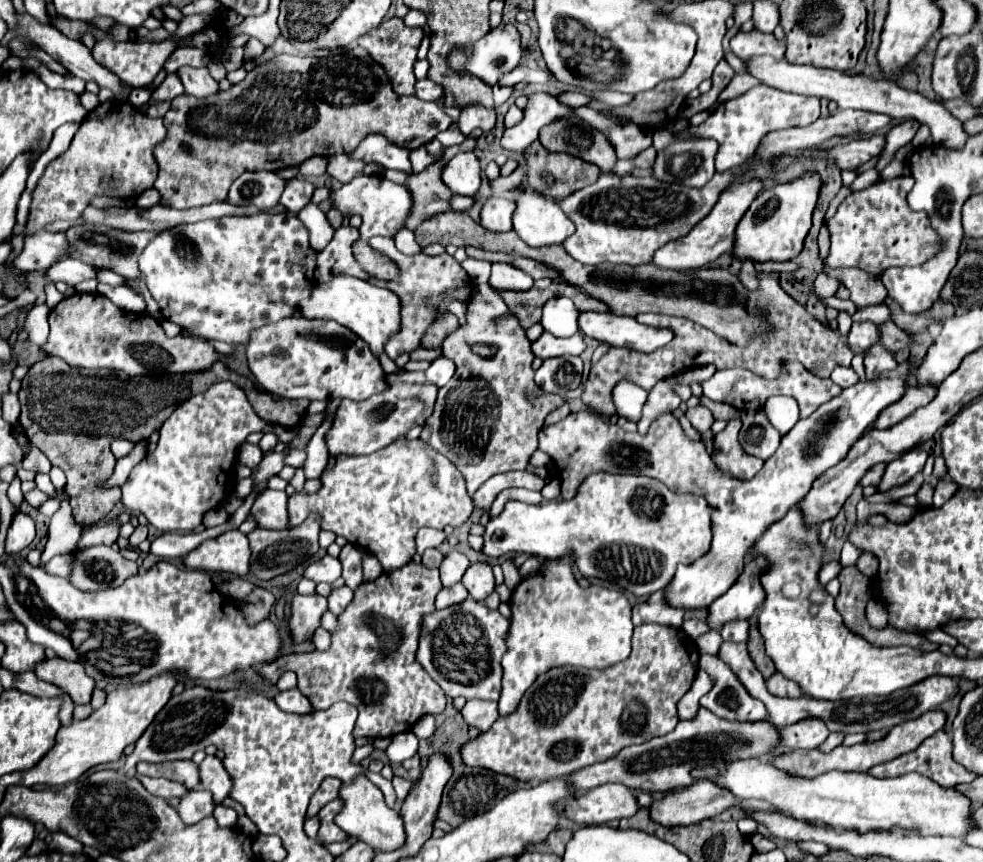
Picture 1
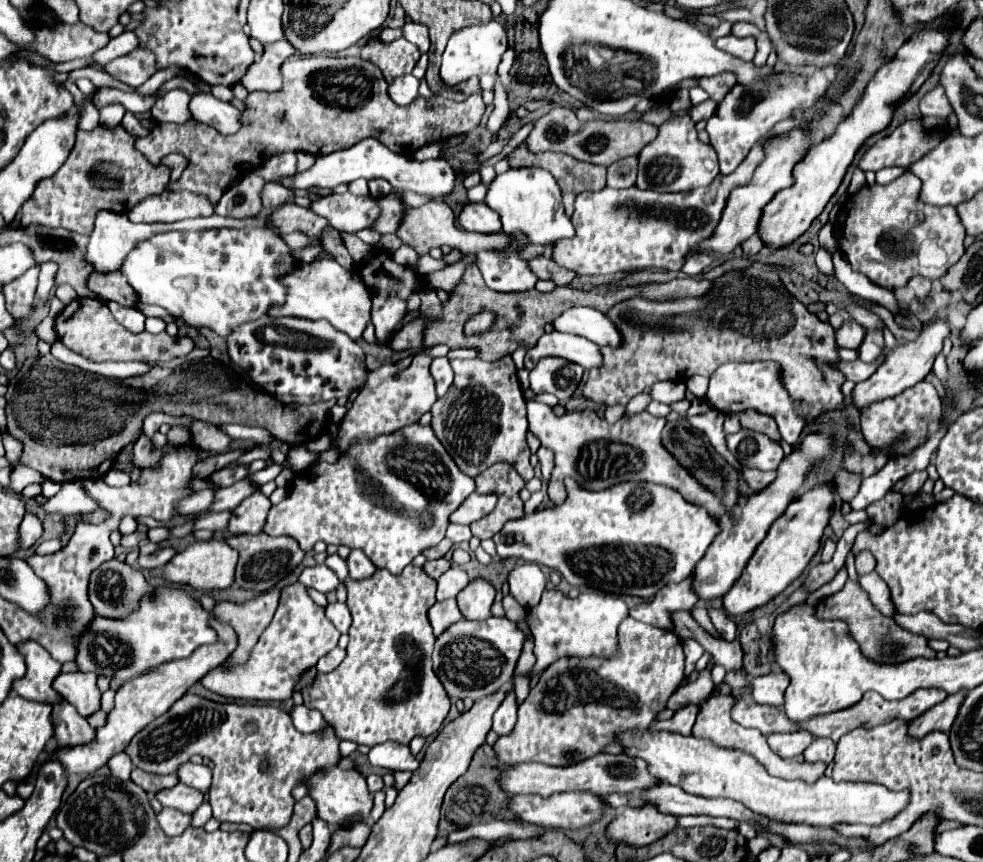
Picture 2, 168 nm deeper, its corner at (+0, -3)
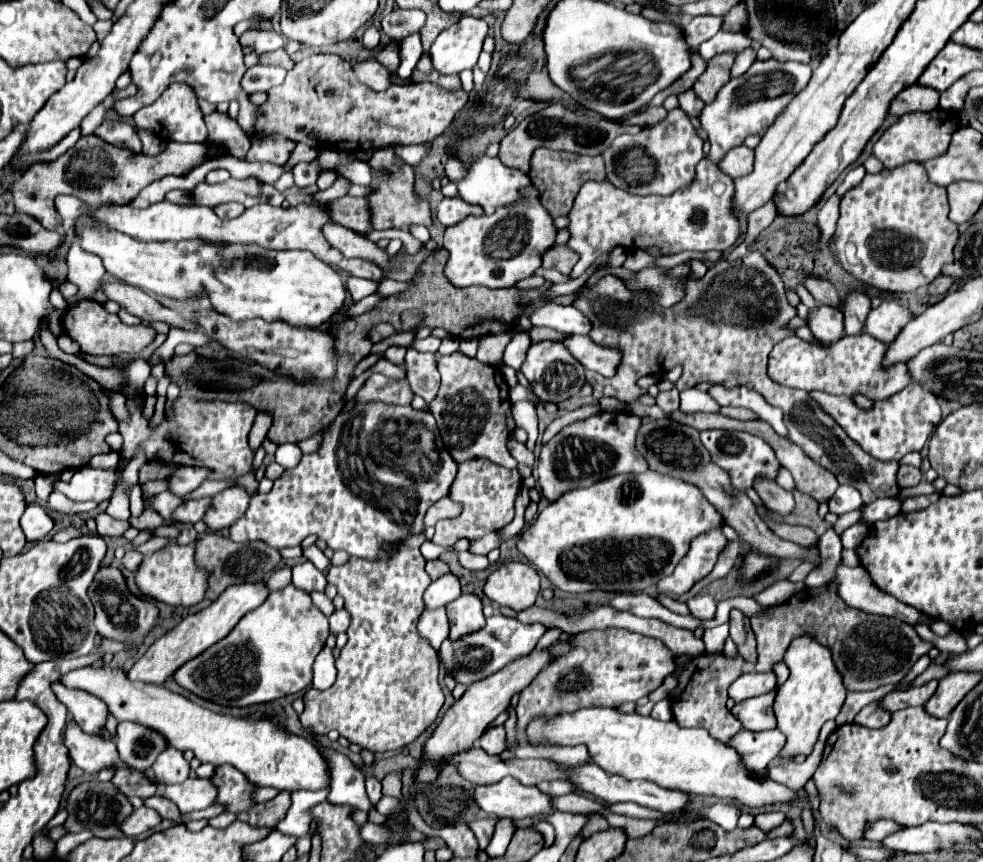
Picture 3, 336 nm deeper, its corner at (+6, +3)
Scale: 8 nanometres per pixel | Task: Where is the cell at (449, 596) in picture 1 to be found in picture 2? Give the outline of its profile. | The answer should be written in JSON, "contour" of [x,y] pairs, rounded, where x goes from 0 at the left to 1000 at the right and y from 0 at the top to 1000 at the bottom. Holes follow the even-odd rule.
{"contour":[[[457,694],[453,698],[443,698],[436,705],[436,719],[438,719],[443,738],[447,738],[455,726],[469,719],[469,710],[465,708],[465,696]]]}

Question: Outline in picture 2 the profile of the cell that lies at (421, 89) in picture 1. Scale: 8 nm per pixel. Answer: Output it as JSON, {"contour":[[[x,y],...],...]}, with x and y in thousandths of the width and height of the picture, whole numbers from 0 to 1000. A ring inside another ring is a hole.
{"contour":[[[406,88],[400,97],[396,97],[396,111],[400,118],[414,123],[426,111],[426,93],[422,88]]]}

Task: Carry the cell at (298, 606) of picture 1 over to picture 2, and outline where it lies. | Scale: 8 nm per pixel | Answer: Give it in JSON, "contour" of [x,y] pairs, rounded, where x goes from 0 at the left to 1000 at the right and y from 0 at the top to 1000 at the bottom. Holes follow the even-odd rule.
{"contour":[[[304,675],[294,677],[286,684],[284,705],[276,719],[276,724],[266,735],[263,745],[255,754],[251,770],[237,773],[233,780],[227,780],[225,773],[215,777],[204,787],[204,794],[231,810],[247,810],[247,812],[292,812],[298,805],[300,791],[304,782],[322,770],[327,761],[337,756],[343,749],[345,733],[331,715],[331,705],[322,703],[310,680]]]}

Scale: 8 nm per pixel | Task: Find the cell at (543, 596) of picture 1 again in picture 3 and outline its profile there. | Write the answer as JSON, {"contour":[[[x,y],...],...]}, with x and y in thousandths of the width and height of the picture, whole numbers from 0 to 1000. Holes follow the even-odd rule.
{"contour":[[[506,842],[506,845],[497,845],[489,856],[487,856],[487,865],[499,875],[499,877],[508,877],[516,870],[514,865],[514,845]]]}

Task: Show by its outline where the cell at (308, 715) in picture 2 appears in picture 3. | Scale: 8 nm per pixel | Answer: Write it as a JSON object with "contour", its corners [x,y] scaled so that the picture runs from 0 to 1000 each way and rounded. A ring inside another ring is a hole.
{"contour":[[[327,868],[327,875],[337,884],[337,919],[333,928],[338,933],[359,935],[369,942],[379,940],[381,935],[373,926],[371,903],[361,891],[361,886],[353,877],[341,870]],[[365,935],[371,935],[371,937],[365,937]]]}

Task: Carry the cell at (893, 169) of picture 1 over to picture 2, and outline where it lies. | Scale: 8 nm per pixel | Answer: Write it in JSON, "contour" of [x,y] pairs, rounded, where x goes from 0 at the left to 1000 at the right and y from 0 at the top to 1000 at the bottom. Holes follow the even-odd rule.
{"contour":[[[908,193],[908,195],[898,195],[898,197],[892,200],[892,213],[904,213],[904,211],[913,209],[919,200],[921,200],[921,197],[919,197],[919,195],[913,195],[913,193]]]}

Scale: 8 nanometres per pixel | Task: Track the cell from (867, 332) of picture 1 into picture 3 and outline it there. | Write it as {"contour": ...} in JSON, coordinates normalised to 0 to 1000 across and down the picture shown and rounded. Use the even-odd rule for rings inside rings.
{"contour":[[[845,355],[825,357],[821,364],[821,378],[831,394],[845,399],[858,390],[858,364],[854,357]]]}

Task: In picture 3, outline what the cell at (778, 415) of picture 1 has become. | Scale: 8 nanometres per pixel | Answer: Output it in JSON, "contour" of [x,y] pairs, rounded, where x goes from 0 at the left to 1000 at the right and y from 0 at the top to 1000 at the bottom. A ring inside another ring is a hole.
{"contour":[[[797,541],[792,545],[792,550],[789,555],[789,559],[796,566],[802,570],[806,570],[809,566],[809,559],[804,548],[799,544]]]}

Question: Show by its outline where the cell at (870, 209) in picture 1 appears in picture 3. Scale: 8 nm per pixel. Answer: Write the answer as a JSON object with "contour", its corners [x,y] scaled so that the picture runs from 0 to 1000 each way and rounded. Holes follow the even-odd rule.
{"contour":[[[927,188],[915,195],[898,195],[892,202],[880,202],[878,211],[856,230],[856,251],[847,271],[851,302],[864,318],[888,334],[900,339],[929,339],[947,329],[957,318],[957,311],[969,302],[976,269],[974,260],[967,258],[963,248],[963,223],[961,218],[947,213],[939,190]]]}

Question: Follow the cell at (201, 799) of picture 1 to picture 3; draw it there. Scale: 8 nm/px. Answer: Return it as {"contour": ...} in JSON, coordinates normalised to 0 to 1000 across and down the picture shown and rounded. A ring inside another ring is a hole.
{"contour":[[[143,935],[129,951],[125,951],[125,956],[121,961],[123,961],[125,970],[141,970],[141,968],[158,961],[162,954],[164,954],[164,947],[158,940]]]}

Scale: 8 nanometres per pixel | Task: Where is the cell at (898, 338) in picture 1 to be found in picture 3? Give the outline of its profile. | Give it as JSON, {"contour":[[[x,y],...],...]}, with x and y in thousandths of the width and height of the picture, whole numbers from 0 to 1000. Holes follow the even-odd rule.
{"contour":[[[821,320],[817,332],[823,336],[823,341],[833,353],[841,353],[841,355],[849,355],[849,357],[856,355],[856,343],[843,325],[837,325],[837,323],[831,323],[831,320]]]}

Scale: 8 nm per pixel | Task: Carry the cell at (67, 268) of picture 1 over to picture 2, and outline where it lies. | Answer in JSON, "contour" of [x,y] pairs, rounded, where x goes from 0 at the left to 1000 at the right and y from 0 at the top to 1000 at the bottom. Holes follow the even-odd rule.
{"contour":[[[119,313],[119,316],[111,316],[111,318],[91,318],[89,320],[89,334],[93,339],[97,339],[99,343],[105,343],[109,348],[117,348],[121,353],[129,353],[135,355],[139,350],[139,339],[131,332],[131,327],[127,327],[127,320]]]}

